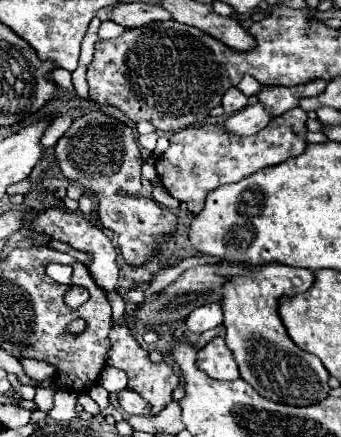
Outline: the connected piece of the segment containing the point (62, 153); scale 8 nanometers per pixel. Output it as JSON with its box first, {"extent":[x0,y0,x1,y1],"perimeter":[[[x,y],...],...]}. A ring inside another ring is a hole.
{"extent":[55,112,177,268],"perimeter":[[[87,112],[75,118],[69,130],[55,146],[55,158],[63,174],[93,192],[99,200],[101,224],[117,234],[117,248],[127,264],[133,268],[147,264],[157,250],[177,230],[177,218],[169,208],[163,208],[151,198],[139,196],[141,188],[141,154],[133,130],[103,112]]]}

